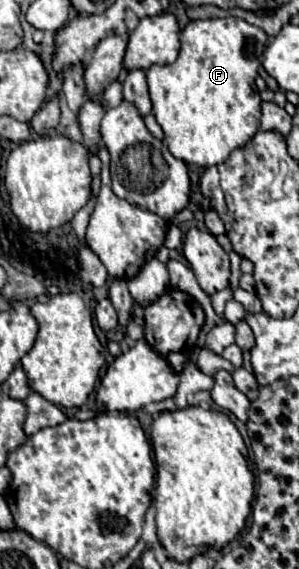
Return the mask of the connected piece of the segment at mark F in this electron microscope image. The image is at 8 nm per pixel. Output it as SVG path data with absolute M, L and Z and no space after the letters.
M226 17L226 19L194 19L180 33L180 53L178 53L178 59L172 65L166 65L166 67L150 67L146 71L146 81L148 81L148 87L150 87L150 99L152 99L152 107L154 107L154 117L156 117L158 125L164 131L164 139L168 143L170 153L176 159L180 159L184 163L192 163L192 165L202 165L202 167L218 165L218 163L226 161L226 157L236 147L242 147L258 131L260 115L262 115L262 109L260 109L262 99L260 99L258 87L254 85L254 79L258 75L258 65L260 63L258 63L258 57L256 57L256 53L252 49L264 49L266 47L266 41L268 41L268 35L266 35L266 31L262 27L248 25L244 19L238 19L238 17Z

